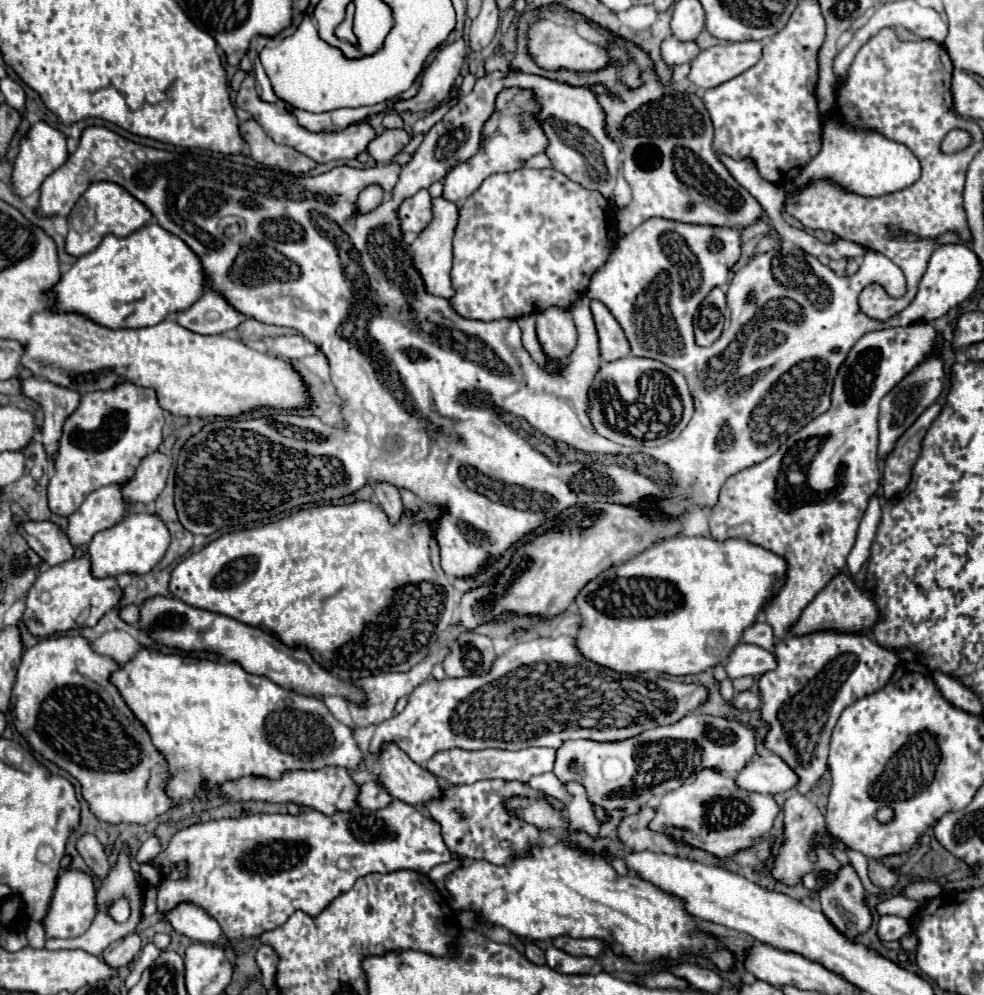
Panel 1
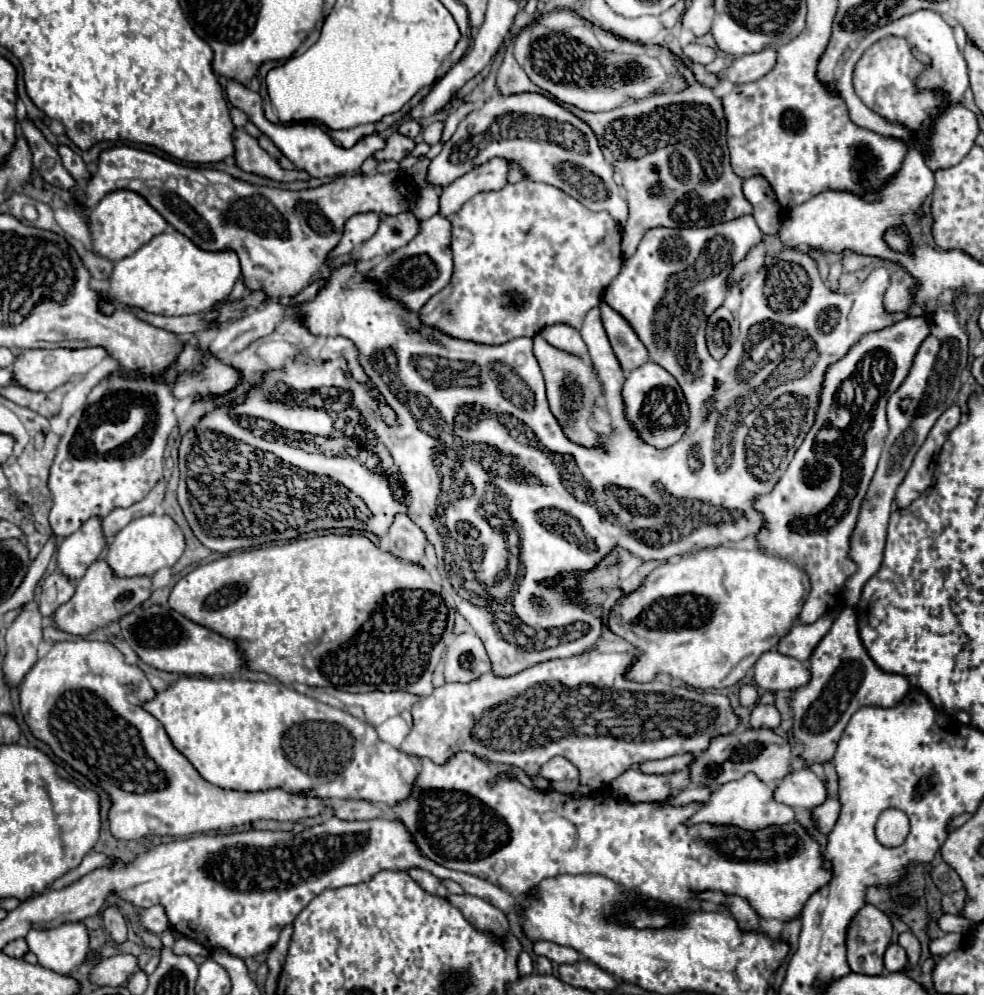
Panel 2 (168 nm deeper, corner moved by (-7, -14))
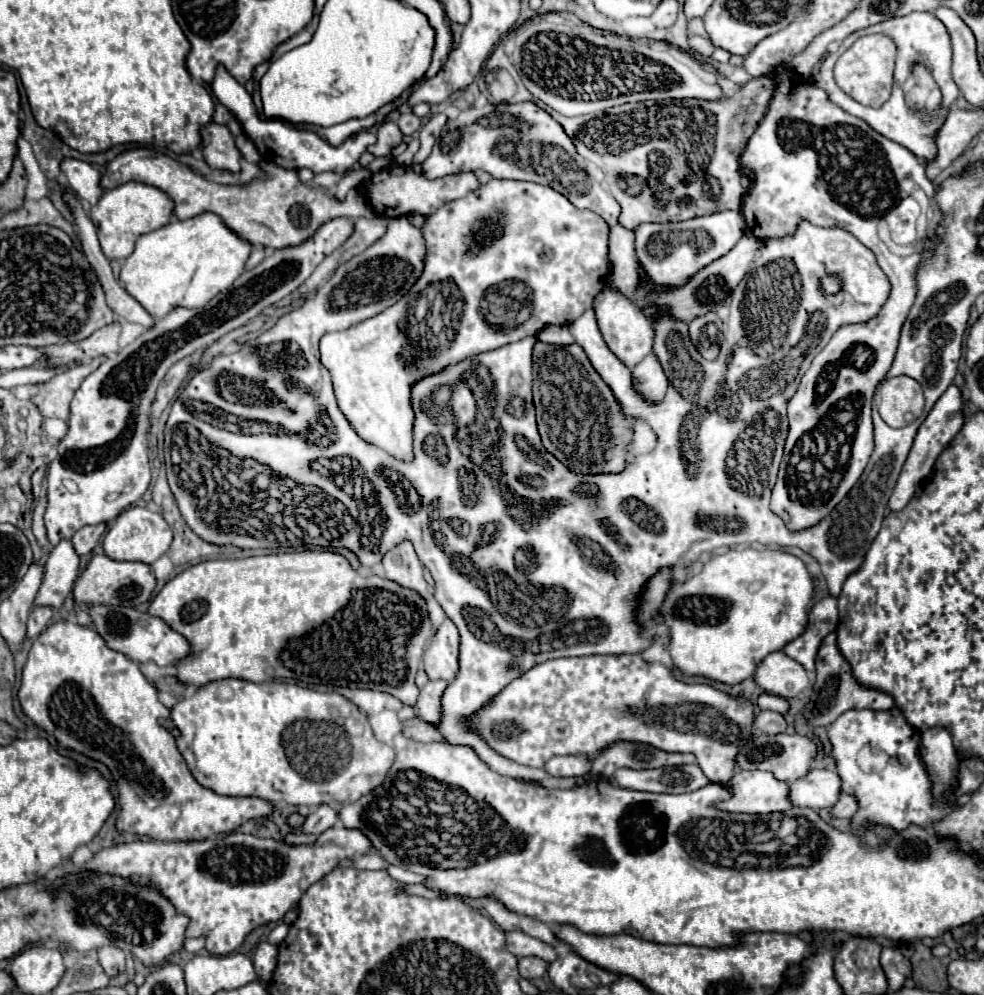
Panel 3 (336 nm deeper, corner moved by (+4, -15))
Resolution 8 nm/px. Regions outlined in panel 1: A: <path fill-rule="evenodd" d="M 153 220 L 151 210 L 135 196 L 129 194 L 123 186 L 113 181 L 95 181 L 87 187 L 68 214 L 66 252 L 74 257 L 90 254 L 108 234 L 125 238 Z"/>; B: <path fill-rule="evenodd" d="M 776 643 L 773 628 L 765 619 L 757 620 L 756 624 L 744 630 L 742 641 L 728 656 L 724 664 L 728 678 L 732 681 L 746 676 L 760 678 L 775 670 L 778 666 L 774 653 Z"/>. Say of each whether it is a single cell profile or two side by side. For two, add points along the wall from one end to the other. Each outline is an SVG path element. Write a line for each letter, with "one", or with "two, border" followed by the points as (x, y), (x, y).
A: one
B: two, border (741, 642), (755, 643), (773, 651)

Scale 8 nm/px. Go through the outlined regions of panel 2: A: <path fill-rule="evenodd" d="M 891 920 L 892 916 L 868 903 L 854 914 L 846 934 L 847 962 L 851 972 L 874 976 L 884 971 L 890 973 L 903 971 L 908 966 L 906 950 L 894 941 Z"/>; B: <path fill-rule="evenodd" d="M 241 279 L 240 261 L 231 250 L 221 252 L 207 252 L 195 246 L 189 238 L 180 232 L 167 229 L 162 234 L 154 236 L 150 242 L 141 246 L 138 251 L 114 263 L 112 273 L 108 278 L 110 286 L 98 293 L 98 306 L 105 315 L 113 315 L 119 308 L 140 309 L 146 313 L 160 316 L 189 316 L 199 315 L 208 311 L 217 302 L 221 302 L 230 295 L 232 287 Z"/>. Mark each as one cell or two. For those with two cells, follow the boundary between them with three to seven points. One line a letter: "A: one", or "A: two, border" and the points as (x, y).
A: two, border (894, 941), (883, 952), (882, 963), (885, 970)
B: one

